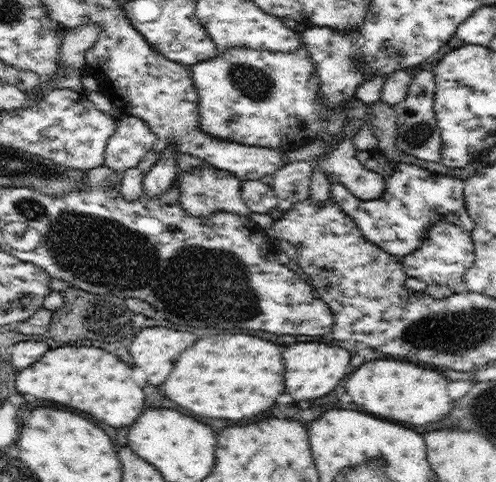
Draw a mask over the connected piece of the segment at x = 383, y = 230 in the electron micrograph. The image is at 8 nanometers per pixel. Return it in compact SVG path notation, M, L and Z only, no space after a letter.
M355 149L355 156L370 171L384 178L384 193L378 199L364 200L356 197L343 183L338 182L331 184L330 197L353 219L361 234L380 249L400 258L418 251L428 228L440 218L446 218L466 231L473 230L475 223L465 208L464 180L437 174L414 164L389 160L377 150L365 152Z

